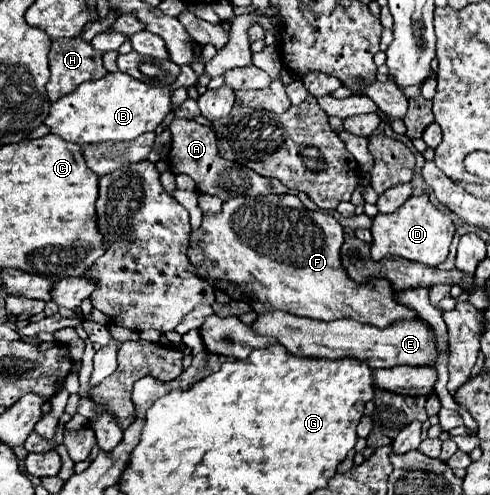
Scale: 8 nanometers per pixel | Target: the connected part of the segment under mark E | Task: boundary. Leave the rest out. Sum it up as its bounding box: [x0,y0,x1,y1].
[253,311,439,369]

